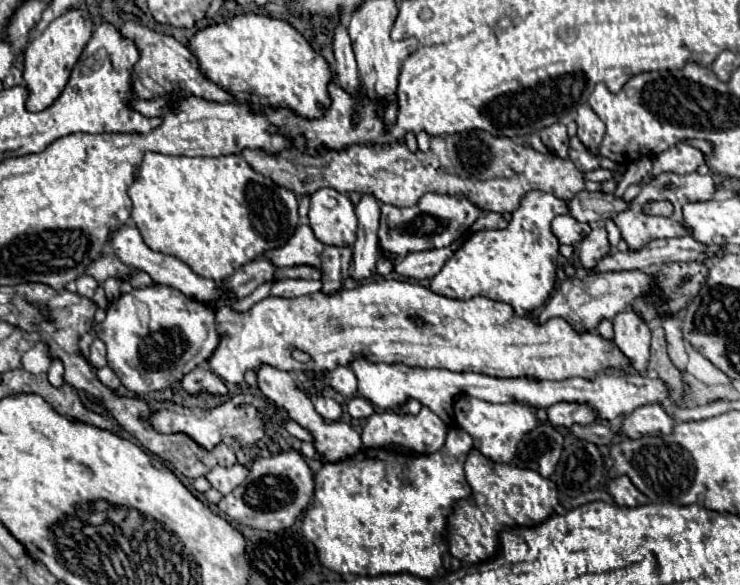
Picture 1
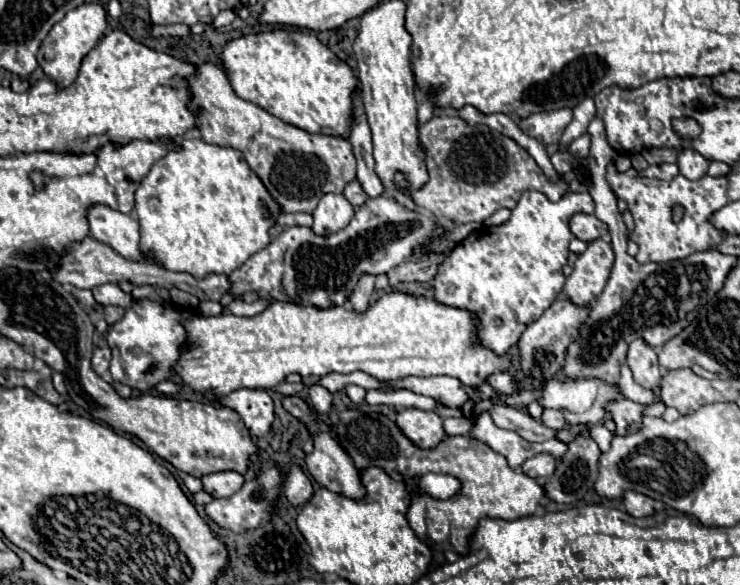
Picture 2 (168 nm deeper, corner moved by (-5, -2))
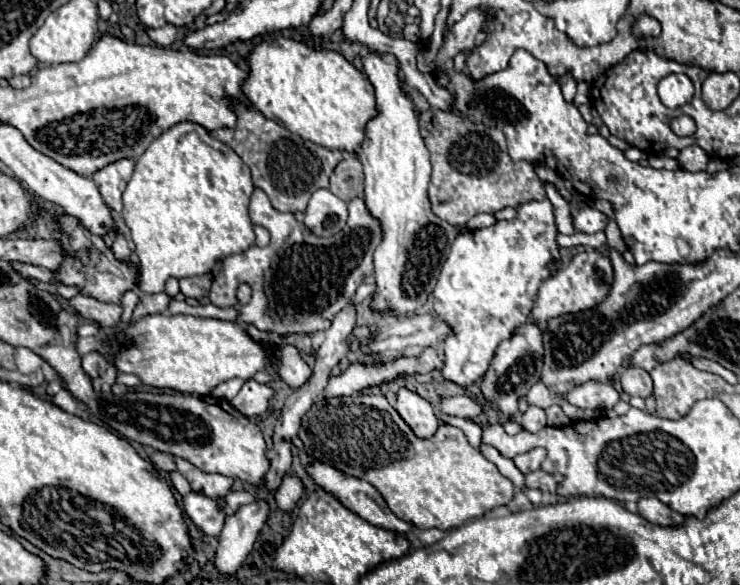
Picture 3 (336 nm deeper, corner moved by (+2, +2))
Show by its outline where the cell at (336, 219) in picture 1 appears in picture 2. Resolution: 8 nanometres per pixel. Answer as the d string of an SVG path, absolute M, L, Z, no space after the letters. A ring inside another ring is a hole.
M324 194L312 216L312 230L318 236L328 236L348 226L348 222L354 216L354 208L344 196Z

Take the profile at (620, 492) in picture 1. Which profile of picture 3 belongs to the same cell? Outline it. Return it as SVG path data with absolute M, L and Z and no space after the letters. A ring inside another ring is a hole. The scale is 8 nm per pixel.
M641 498L641 500L637 500L637 510L647 522L659 524L659 526L673 526L673 524L681 524L685 520L681 514L673 512L669 506L665 506L657 498Z

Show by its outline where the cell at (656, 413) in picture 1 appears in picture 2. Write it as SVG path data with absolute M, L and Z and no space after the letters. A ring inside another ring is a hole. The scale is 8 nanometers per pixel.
M616 398L616 402L608 402L608 414L616 422L618 434L630 434L640 428L642 418L642 404L636 404L628 398Z

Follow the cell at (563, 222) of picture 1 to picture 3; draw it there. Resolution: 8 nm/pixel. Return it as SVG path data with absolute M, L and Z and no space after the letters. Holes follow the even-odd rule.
M583 206L583 208L575 210L575 214L573 214L573 226L575 226L577 232L595 234L595 232L605 230L605 226L607 226L607 216L601 214L599 210L595 210L595 208Z

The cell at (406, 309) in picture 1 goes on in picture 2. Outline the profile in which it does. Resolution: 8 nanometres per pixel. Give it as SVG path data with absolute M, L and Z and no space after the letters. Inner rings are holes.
M402 292L384 294L376 304L372 304L364 314L356 314L352 310L332 306L326 310L314 306L296 306L274 302L264 312L252 318L240 318L232 314L220 314L214 318L194 316L184 322L184 330L188 330L188 346L184 346L184 354L180 354L180 362L172 366L172 378L180 376L180 384L184 388L194 390L196 394L206 394L212 390L214 394L230 394L238 388L264 388L272 390L276 384L284 382L288 374L300 374L302 378L320 378L330 372L348 374L354 370L362 370L376 380L398 380L404 376L454 376L462 384L476 386L488 374L504 372L510 366L508 356L496 356L492 350L486 350L476 342L478 324L474 316L466 310L450 308L438 304L430 298L416 298Z

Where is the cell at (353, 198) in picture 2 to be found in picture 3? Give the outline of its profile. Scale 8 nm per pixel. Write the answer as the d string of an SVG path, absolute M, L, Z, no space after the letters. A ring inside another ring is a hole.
M347 158L335 168L335 172L331 174L329 190L345 202L361 196L361 192L363 192L363 168L361 168L357 158Z

